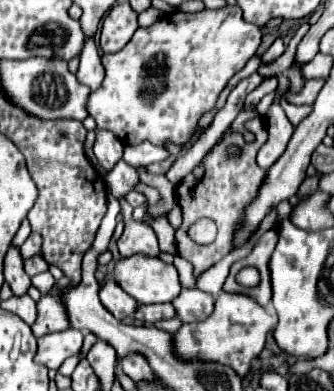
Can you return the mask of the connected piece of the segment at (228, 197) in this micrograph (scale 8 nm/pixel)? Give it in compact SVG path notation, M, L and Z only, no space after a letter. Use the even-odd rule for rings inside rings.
M255 117L245 123L245 129L255 135L253 143L247 143L241 133L227 129L223 133L223 137L215 143L215 147L201 161L201 165L199 165L201 173L197 169L193 173L189 173L189 175L199 175L195 179L195 183L187 183L187 177L185 177L185 179L181 179L181 183L177 187L177 199L179 199L181 213L183 213L183 229L187 229L199 217L211 217L219 229L217 239L211 245L197 245L191 239L177 239L177 253L183 259L187 259L189 263L193 263L193 267L197 269L197 275L201 271L205 271L207 267L211 267L213 263L217 263L219 259L223 259L231 251L233 229L235 229L245 205L257 195L257 187L261 185L261 181L265 177L265 171L255 163L255 155L257 155L257 149L267 141L267 123L263 117ZM229 145L241 147L241 155L237 159L227 157Z

